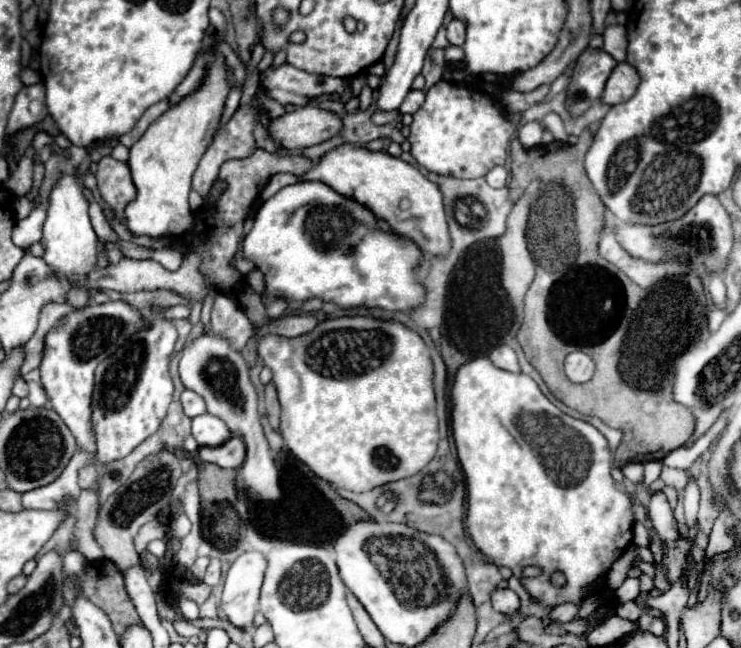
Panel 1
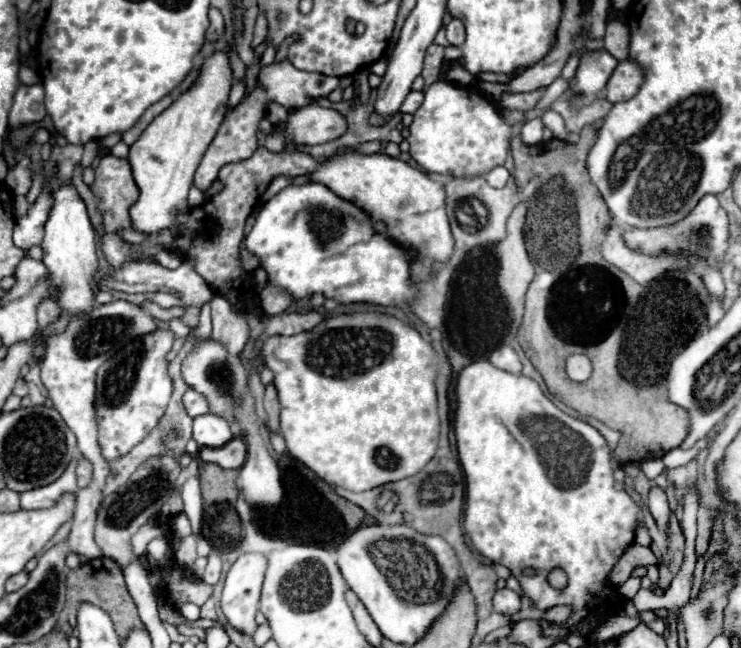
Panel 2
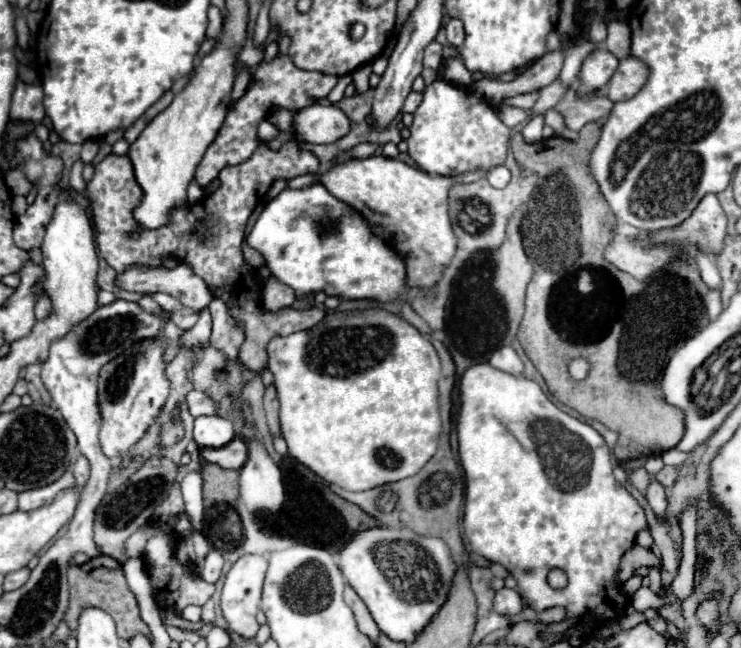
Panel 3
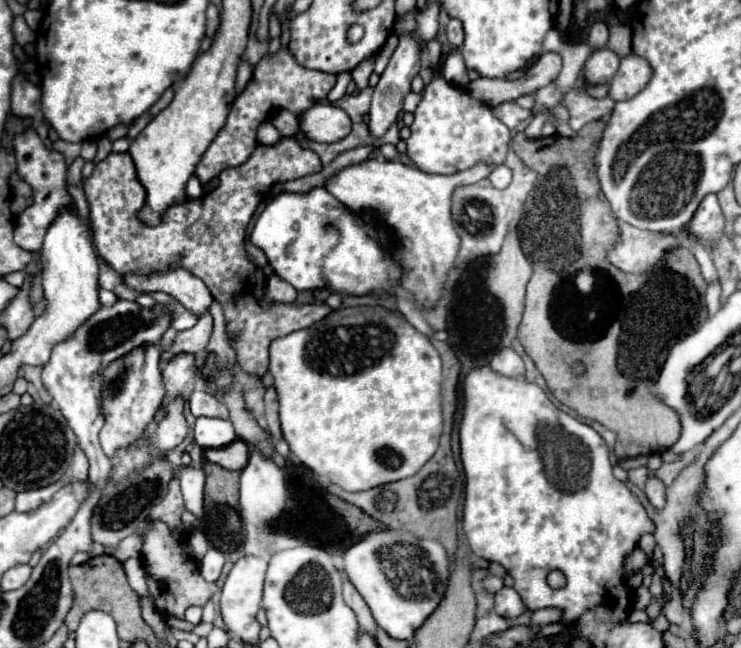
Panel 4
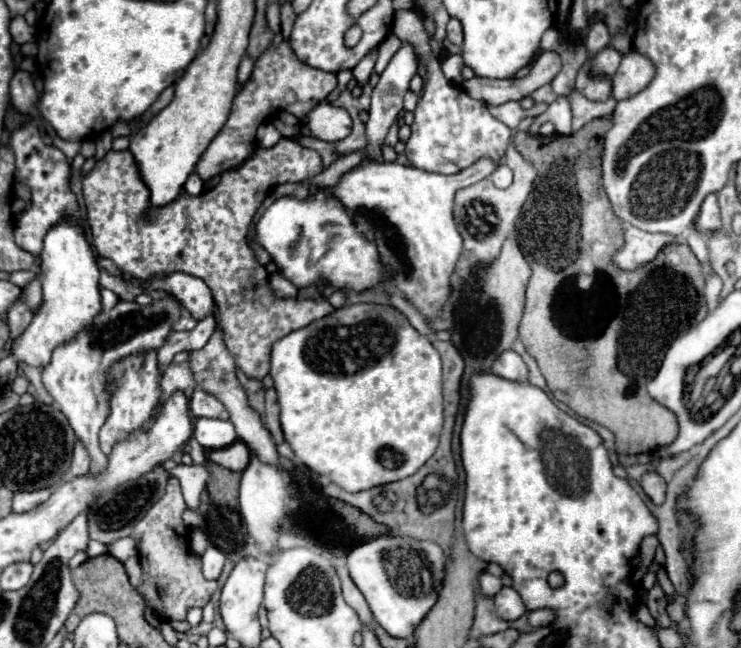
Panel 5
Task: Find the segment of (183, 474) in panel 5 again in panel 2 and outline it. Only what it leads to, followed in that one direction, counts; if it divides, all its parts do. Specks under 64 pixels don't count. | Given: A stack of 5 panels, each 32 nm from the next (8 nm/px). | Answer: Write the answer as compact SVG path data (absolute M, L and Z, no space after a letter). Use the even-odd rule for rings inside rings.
M192 476L184 482L182 498L184 498L184 514L188 516L194 528L200 528L202 526L202 494L200 494L198 476Z

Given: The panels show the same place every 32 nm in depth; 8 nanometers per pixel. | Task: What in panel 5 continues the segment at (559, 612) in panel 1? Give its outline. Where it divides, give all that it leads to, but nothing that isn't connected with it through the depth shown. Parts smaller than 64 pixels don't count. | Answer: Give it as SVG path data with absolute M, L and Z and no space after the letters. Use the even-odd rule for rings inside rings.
M534 610L534 612L528 612L528 622L530 622L530 626L534 630L542 628L542 626L548 626L552 620L554 620L554 612L552 610Z

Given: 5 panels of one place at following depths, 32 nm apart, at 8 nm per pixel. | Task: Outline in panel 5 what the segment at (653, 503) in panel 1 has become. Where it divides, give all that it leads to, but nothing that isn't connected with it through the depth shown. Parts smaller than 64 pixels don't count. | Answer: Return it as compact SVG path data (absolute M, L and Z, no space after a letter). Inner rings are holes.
M648 470L642 476L640 484L642 484L644 492L652 498L654 504L662 504L664 502L664 478L656 470Z

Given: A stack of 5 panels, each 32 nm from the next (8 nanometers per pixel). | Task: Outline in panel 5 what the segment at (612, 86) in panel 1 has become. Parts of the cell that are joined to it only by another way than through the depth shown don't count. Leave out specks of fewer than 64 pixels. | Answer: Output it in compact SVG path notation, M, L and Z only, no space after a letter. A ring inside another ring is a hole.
M636 50L624 54L616 74L612 76L612 96L616 100L626 100L638 92L642 92L654 78L656 68L650 58L638 54Z

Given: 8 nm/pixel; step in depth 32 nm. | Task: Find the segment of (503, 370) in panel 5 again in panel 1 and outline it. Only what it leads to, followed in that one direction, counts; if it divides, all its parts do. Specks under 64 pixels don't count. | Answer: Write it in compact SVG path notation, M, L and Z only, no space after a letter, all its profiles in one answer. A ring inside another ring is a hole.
M502 344L500 348L494 348L494 350L490 352L490 360L494 362L494 366L498 366L498 368L502 368L502 370L520 372L518 356L516 356L516 352L514 352L510 346L506 346L506 344Z

